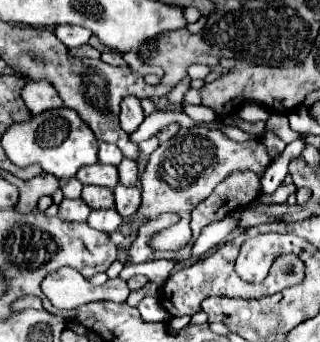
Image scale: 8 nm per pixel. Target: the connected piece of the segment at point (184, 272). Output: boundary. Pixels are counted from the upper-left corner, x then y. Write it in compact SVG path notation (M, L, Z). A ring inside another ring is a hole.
M248 229L244 231L242 235L238 235L236 239L230 239L226 241L218 251L214 251L212 255L204 257L204 259L198 259L194 265L190 267L184 267L180 271L176 271L174 275L168 277L168 281L164 283L162 287L162 295L160 295L160 301L162 301L162 307L172 315L172 317L182 317L182 315L194 315L196 311L200 311L200 303L206 299L206 297L212 297L212 295L222 295L222 297L242 297L242 299L254 299L254 297L264 297L264 295L272 295L288 285L294 285L294 283L300 283L302 281L302 271L294 269L292 273L286 273L286 275L280 275L280 277L272 277L268 275L266 281L262 281L260 285L250 285L248 281L242 281L238 277L238 273L234 271L234 261L238 257L238 251L240 251L240 245L250 239L252 235L256 235L256 229Z

